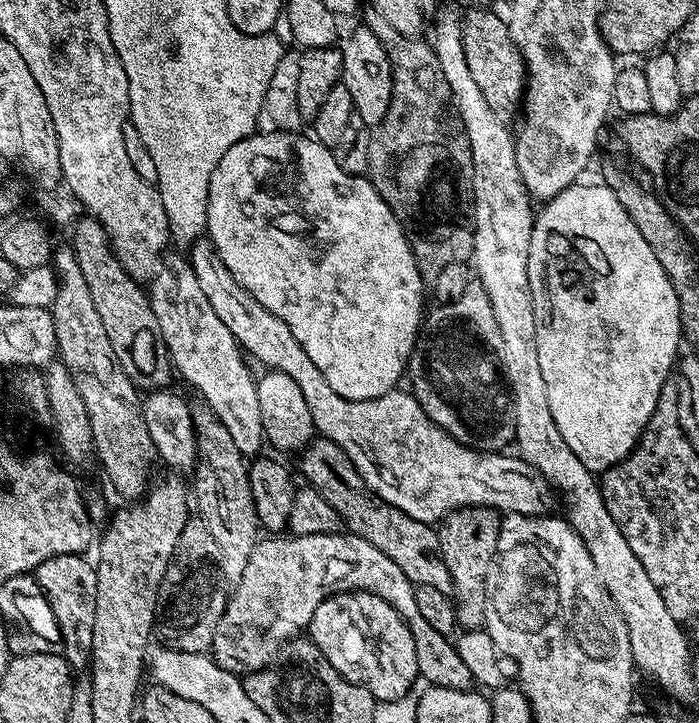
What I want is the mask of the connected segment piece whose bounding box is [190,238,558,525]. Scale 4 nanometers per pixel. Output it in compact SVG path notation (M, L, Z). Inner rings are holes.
M197 240L191 245L190 252L194 274L197 275L203 293L210 300L211 309L218 314L243 351L252 360L261 360L265 369L294 378L295 384L302 390L302 398L306 398L306 406L310 406L316 432L323 439L334 441L352 459L352 465L360 472L360 477L368 483L369 488L377 492L390 506L410 514L410 518L418 522L435 525L459 508L495 508L501 514L546 516L553 511L552 507L558 504L558 496L552 485L534 466L530 466L516 454L504 456L508 454L503 451L477 452L474 448L458 443L426 415L411 391L393 390L373 400L347 400L334 394L334 390L330 390L330 382L322 378L322 370L318 370L318 366L310 362L306 350L298 346L298 338L290 334L290 326L286 326L282 318L270 314L270 310L266 310L266 306L262 306L262 302L254 298L254 294L247 292L238 282L238 278L230 274L230 270L226 270L226 262L218 258L218 250L211 240Z

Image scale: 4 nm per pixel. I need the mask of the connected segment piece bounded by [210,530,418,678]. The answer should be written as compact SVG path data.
M351 530L305 536L272 534L257 540L254 554L250 554L250 562L246 562L242 578L231 591L228 604L218 622L218 630L214 630L210 655L218 666L241 678L276 663L285 644L297 639L307 629L314 610L318 610L318 606L322 606L324 599L330 596L345 592L369 592L382 598L382 602L394 606L396 613L409 626L415 625L418 620L416 589L410 578L406 578L401 568L389 556L382 554L378 546L366 542L366 538L356 535Z

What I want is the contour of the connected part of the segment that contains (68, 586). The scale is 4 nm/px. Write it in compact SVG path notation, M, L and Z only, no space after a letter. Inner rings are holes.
M62 554L54 558L46 558L35 570L38 586L46 594L50 602L50 610L54 610L54 618L58 618L62 655L73 670L87 669L92 662L92 643L94 642L94 610L96 609L96 568L83 555L71 556Z

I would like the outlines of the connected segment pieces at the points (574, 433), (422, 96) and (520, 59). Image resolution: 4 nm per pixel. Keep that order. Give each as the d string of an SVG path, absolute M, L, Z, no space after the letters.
M584 183L570 185L535 213L528 277L534 302L538 363L546 381L554 426L566 438L566 446L578 454L593 474L603 474L632 453L650 422L662 386L669 383L677 367L682 329L674 286L638 226L634 226L611 188L603 183Z
M365 11L363 23L382 42L382 50L386 50L386 58L390 58L392 71L392 97L386 110L386 118L370 131L370 162L366 179L374 186L374 190L390 206L390 210L404 227L410 250L416 259L420 277L425 285L430 286L446 270L446 266L454 266L454 262L468 262L474 250L474 234L476 220L472 217L472 179L474 178L474 162L470 150L470 138L466 134L464 124L452 107L450 82L446 82L446 74L442 74L442 65L438 62L438 54L427 39L420 36L398 34L382 14Z
M472 8L463 13L462 50L466 50L466 62L478 90L486 97L486 102L498 114L512 112L521 107L526 87L524 55L520 47L512 41L508 21L503 15L488 8Z

